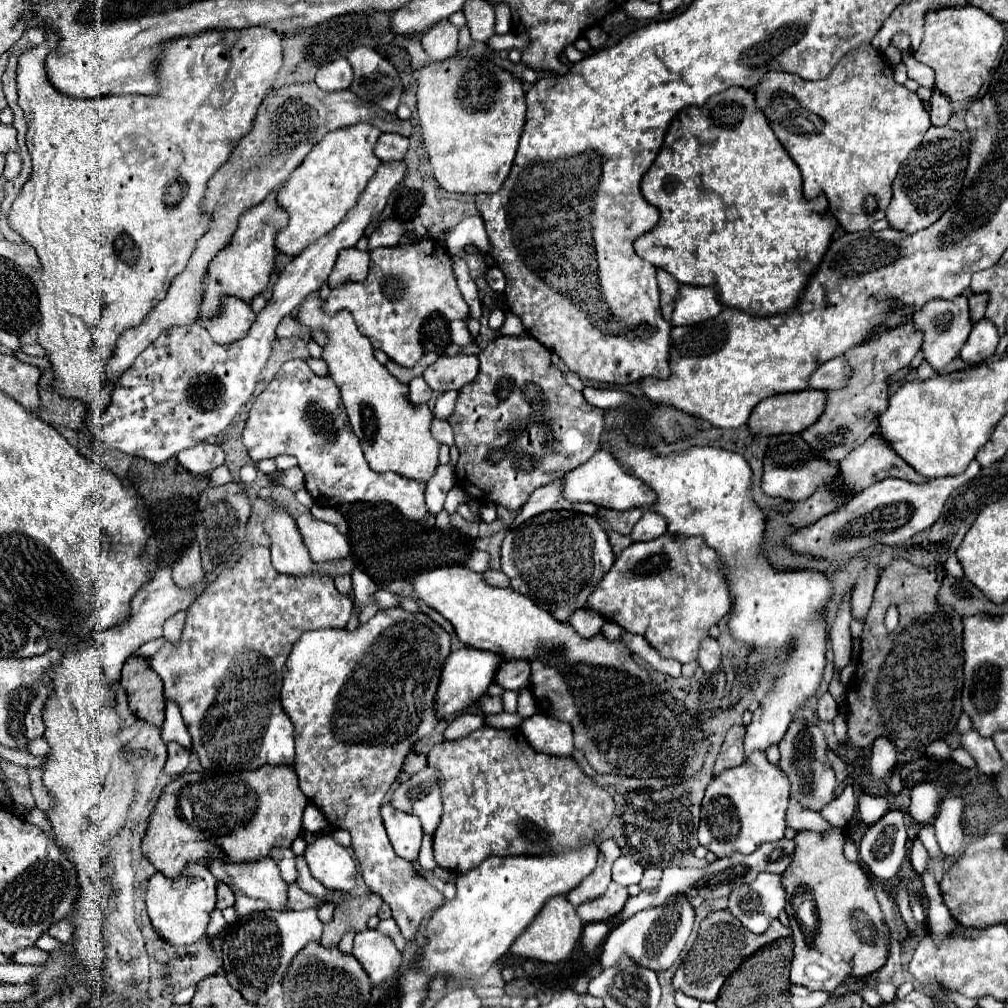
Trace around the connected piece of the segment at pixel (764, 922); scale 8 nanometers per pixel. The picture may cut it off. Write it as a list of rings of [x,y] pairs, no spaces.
[[[762,873],[750,885],[736,887],[728,895],[728,911],[752,933],[764,933],[786,905],[780,875]]]

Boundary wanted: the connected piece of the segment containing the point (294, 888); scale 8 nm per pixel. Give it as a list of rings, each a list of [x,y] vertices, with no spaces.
[[[290,885],[288,887],[288,901],[286,901],[286,907],[288,909],[306,909],[306,907],[320,907],[322,901],[316,901],[312,895],[304,893],[298,885]]]

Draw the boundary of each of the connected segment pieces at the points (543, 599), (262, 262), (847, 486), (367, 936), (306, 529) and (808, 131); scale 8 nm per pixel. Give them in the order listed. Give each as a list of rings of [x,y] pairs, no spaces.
[[[574,511],[542,513],[522,523],[520,527],[510,529],[502,543],[502,571],[508,575],[512,589],[524,593],[528,599],[532,599],[538,607],[546,609],[560,623],[568,623],[570,615],[586,605],[586,599],[598,587],[598,581],[602,581],[612,563],[614,563],[612,547],[608,543],[606,533],[600,529],[598,519]]]
[[[276,191],[270,193],[258,207],[252,207],[242,215],[238,221],[238,229],[228,243],[226,249],[222,249],[208,265],[208,279],[202,295],[202,307],[200,307],[200,319],[212,317],[220,311],[220,303],[226,295],[252,301],[256,295],[260,295],[270,279],[272,267],[274,267],[274,257],[276,257],[276,233],[284,229],[288,223],[286,211],[278,205],[276,201]]]
[[[872,433],[866,443],[862,443],[860,447],[856,447],[850,455],[846,455],[842,461],[840,461],[840,469],[842,469],[842,477],[840,477],[840,483],[836,487],[842,487],[842,493],[848,493],[848,491],[864,491],[866,487],[874,485],[876,481],[882,481],[886,477],[898,477],[898,479],[906,479],[906,481],[914,481],[914,483],[922,483],[926,481],[926,477],[918,475],[896,451],[892,451],[892,447],[888,447],[888,443],[882,439],[880,433]]]
[[[376,929],[356,933],[352,953],[362,963],[374,985],[394,977],[402,963],[402,955],[394,947],[392,939]]]
[[[300,513],[296,515],[296,527],[314,561],[336,561],[348,557],[348,539],[334,525],[314,519],[312,513]]]
[[[870,43],[860,45],[850,51],[850,55],[844,55],[826,79],[806,81],[792,73],[768,71],[762,81],[752,87],[752,93],[756,97],[756,107],[766,115],[774,135],[800,167],[806,197],[824,193],[832,215],[850,233],[870,229],[872,223],[884,217],[892,199],[892,181],[900,163],[914,147],[918,147],[932,125],[924,101],[894,81],[892,67]]]

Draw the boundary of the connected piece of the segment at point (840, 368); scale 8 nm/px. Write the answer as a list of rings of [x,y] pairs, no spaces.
[[[834,357],[822,363],[808,379],[808,389],[840,389],[844,387],[850,369],[842,357]]]

